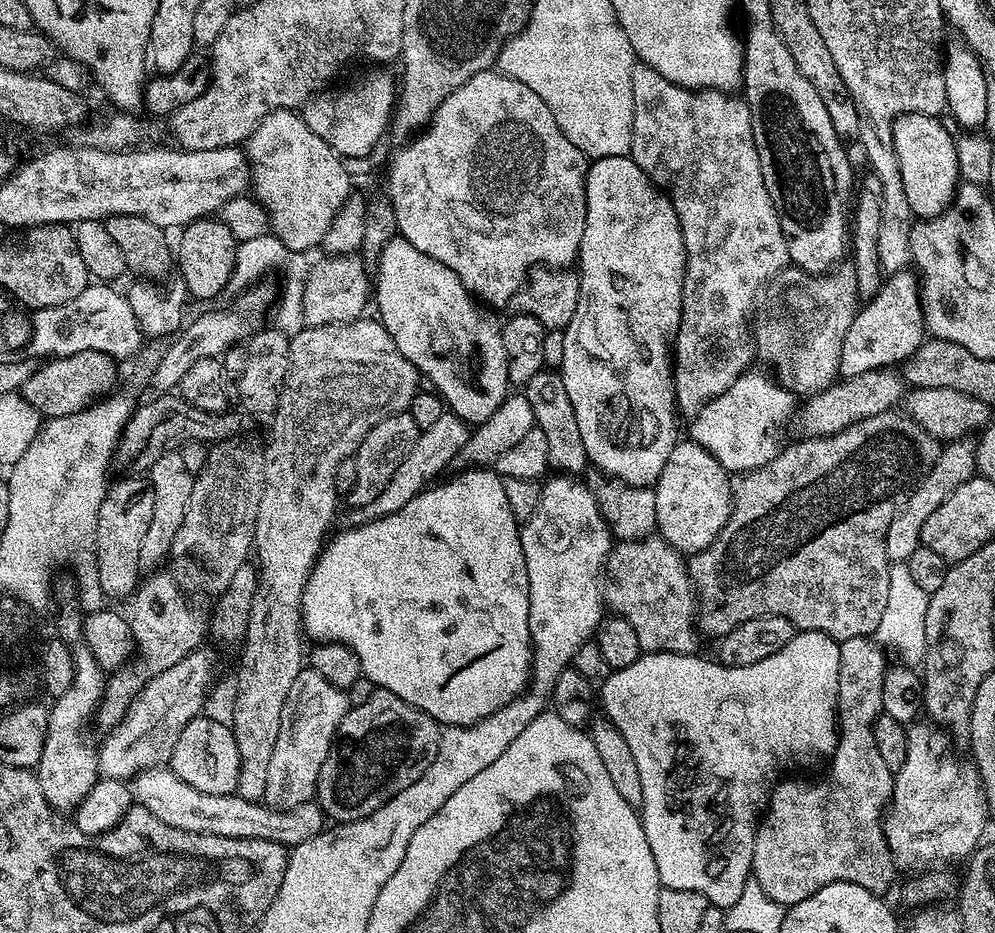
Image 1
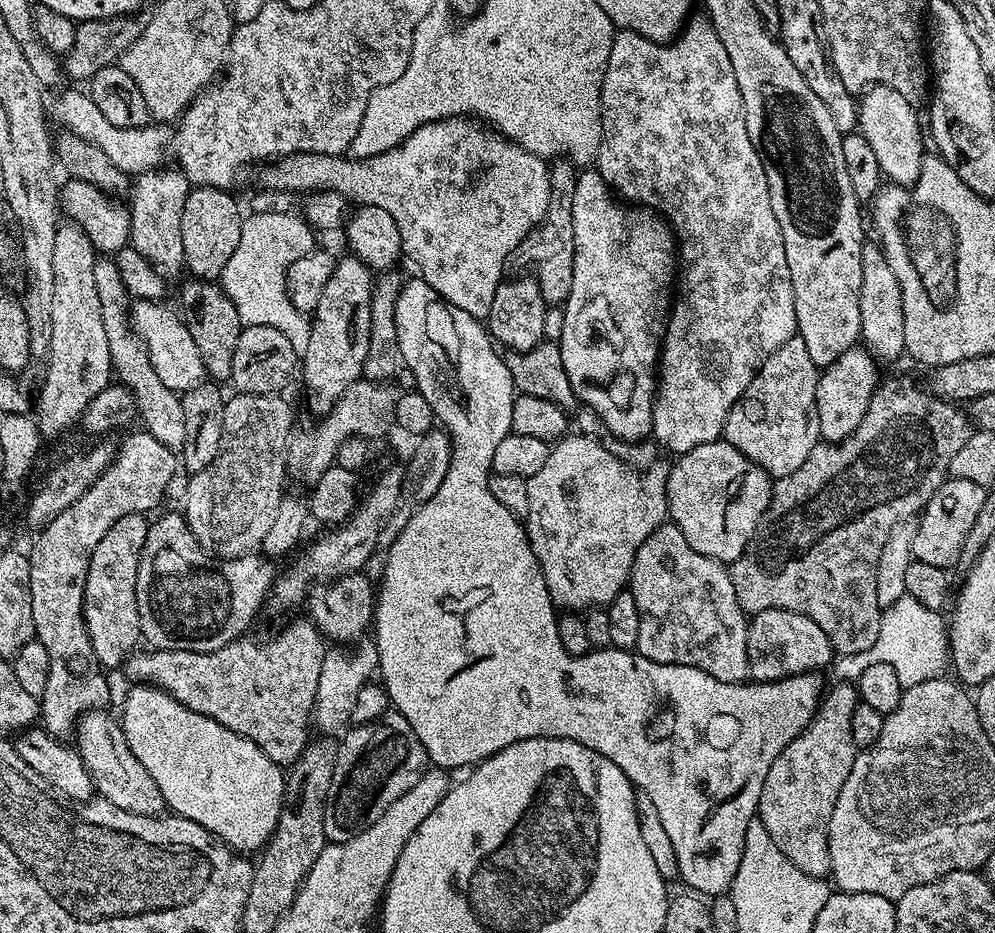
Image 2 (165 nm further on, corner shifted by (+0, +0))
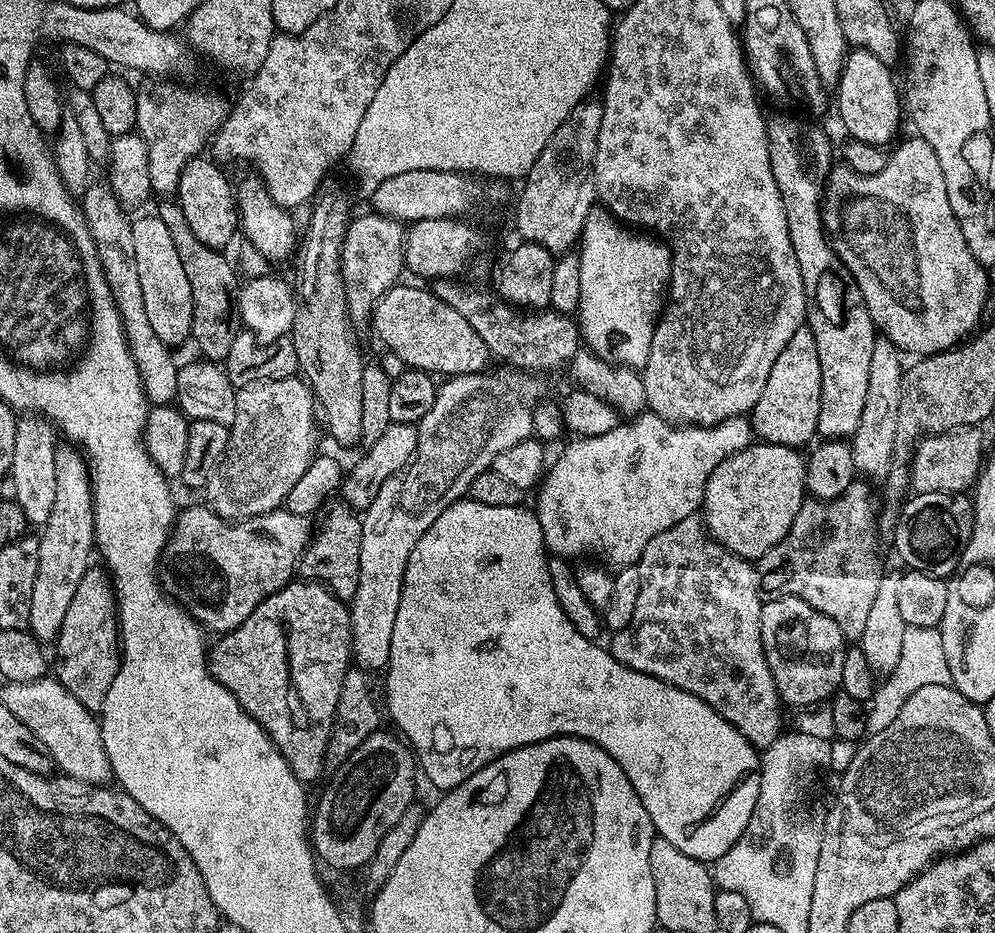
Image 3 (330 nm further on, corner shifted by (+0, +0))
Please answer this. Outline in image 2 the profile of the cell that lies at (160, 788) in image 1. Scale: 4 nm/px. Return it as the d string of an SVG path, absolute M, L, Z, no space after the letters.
M97 710L81 716L74 733L74 747L92 776L95 791L114 806L130 810L134 814L154 816L163 813L166 808L164 795L158 790L154 778L150 778L146 766L142 766L142 762L138 762L130 750L117 717L115 720L106 713L107 711Z

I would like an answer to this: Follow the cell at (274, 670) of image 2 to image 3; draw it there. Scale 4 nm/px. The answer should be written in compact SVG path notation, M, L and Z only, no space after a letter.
M290 582L284 588L278 589L274 594L270 594L255 610L250 614L250 618L246 618L246 622L242 622L232 632L225 632L219 637L220 640L216 645L211 645L208 654L208 668L212 672L212 677L218 682L222 682L222 686L226 686L226 690L230 690L234 694L234 698L238 698L238 702L242 706L242 710L246 714L250 714L250 718L254 718L254 722L258 722L264 727L264 733L272 739L272 745L282 754L282 758L286 758L286 762L290 766L290 770L296 775L301 784L311 786L320 774L325 773L324 759L326 758L326 746L330 742L330 734L332 733L332 723L336 717L336 707L338 706L338 694L342 690L342 682L344 675L348 673L352 655L352 617L350 608L347 603L328 591L327 587L320 582Z

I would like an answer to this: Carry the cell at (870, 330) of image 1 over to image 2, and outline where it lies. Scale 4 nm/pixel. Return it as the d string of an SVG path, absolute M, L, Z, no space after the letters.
M857 346L846 350L834 363L820 372L820 381L816 387L816 405L820 435L825 441L839 442L858 428L858 422L862 422L862 418L868 413L872 395L882 380L876 367L878 361L867 347Z

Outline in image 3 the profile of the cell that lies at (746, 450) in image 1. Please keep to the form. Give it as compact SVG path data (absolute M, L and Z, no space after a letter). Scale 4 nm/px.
M802 326L794 330L790 342L786 342L770 370L770 378L766 378L766 386L762 386L762 398L758 398L750 413L752 431L763 443L803 449L803 444L811 445L812 436L817 435L821 398L822 365L818 363L818 342L814 342L814 334L808 327Z

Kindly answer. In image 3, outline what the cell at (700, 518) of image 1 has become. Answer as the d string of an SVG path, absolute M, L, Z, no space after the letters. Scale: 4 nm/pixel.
M753 442L733 456L727 456L704 483L702 519L710 535L726 550L738 554L744 560L760 561L790 530L798 510L806 499L806 460L790 446Z

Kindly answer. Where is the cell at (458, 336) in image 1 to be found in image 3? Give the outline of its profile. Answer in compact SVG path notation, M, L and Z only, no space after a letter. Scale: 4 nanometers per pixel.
M461 498L455 500L446 510L442 510L442 514L438 514L438 518L434 518L434 526L430 526L430 530L426 530L426 534L422 534L422 538L418 538L418 542L410 554L410 562L406 566L406 574L402 582L402 598L398 602L398 618L394 618L394 638L390 638L390 658L386 669L386 675L388 675L388 708L386 704L386 712L387 715L388 712L392 715L393 722L400 727L401 733L399 732L399 735L410 745L418 761L418 768L423 779L425 776L434 787L440 788L439 790L451 790L458 787L462 781L470 779L475 772L482 770L490 761L497 760L499 756L510 750L521 748L527 744L537 744L555 736L577 736L583 740L589 740L591 744L598 745L602 750L606 750L606 754L610 754L610 758L614 758L614 762L618 762L618 766L622 766L622 774L626 774L626 778L630 778L630 786L634 786L634 794L638 794L638 798L642 798L642 806L646 806L646 814L650 814L650 822L656 836L666 838L666 842L678 846L678 850L682 850L682 854L690 854L690 858L695 860L714 862L718 858L722 858L722 854L726 854L726 850L730 850L730 846L734 846L734 842L738 842L738 838L742 838L742 830L746 830L746 826L750 822L750 814L754 814L754 806L758 802L758 786L760 785L761 753L742 735L738 728L735 728L726 718L722 718L722 714L718 714L718 710L714 710L702 698L698 698L678 686L662 682L650 674L630 670L613 658L607 647L599 648L601 645L597 641L582 638L582 634L578 634L578 630L574 630L570 618L566 618L566 614L562 614L562 606L558 606L558 602L554 598L554 586L550 586L549 559L550 556L544 547L544 539L542 538L542 526L538 522L536 513L529 509L527 512L524 506L486 506L471 498Z

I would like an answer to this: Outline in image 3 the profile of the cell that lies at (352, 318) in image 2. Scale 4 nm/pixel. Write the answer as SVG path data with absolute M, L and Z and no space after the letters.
M371 210L365 212L365 216L356 214L348 221L340 251L340 277L344 283L348 319L356 326L367 325L371 321L376 300L396 287L401 279L400 272L405 271L405 225L389 216L379 216Z

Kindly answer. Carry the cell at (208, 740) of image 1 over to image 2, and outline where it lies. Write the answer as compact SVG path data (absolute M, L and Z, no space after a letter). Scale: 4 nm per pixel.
M144 682L132 686L124 700L122 727L130 750L138 762L146 766L150 778L154 778L158 790L164 795L165 805L175 815L198 822L213 837L223 840L229 848L241 854L252 854L252 851L255 853L263 849L276 829L280 807L284 805L286 776L281 765L270 762L264 751L245 736L226 730L226 726L210 717L182 706L182 702L178 702L169 692Z

